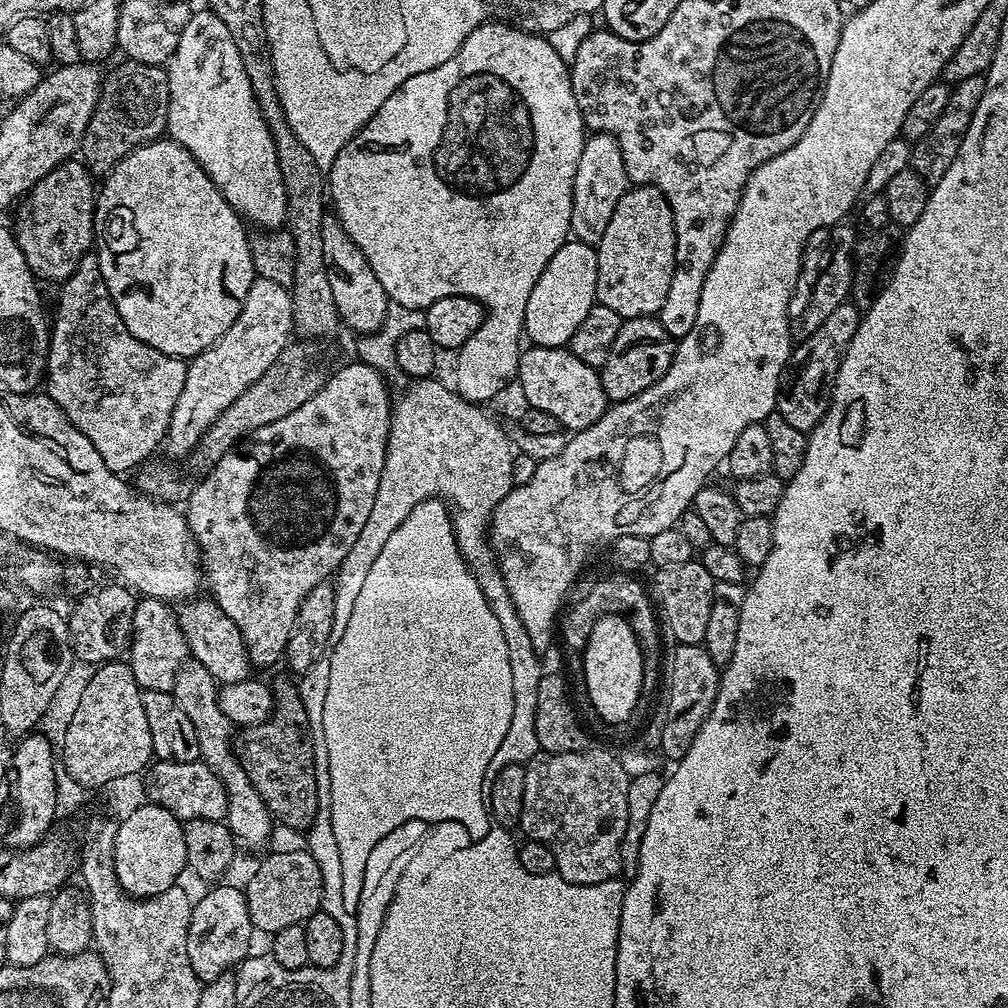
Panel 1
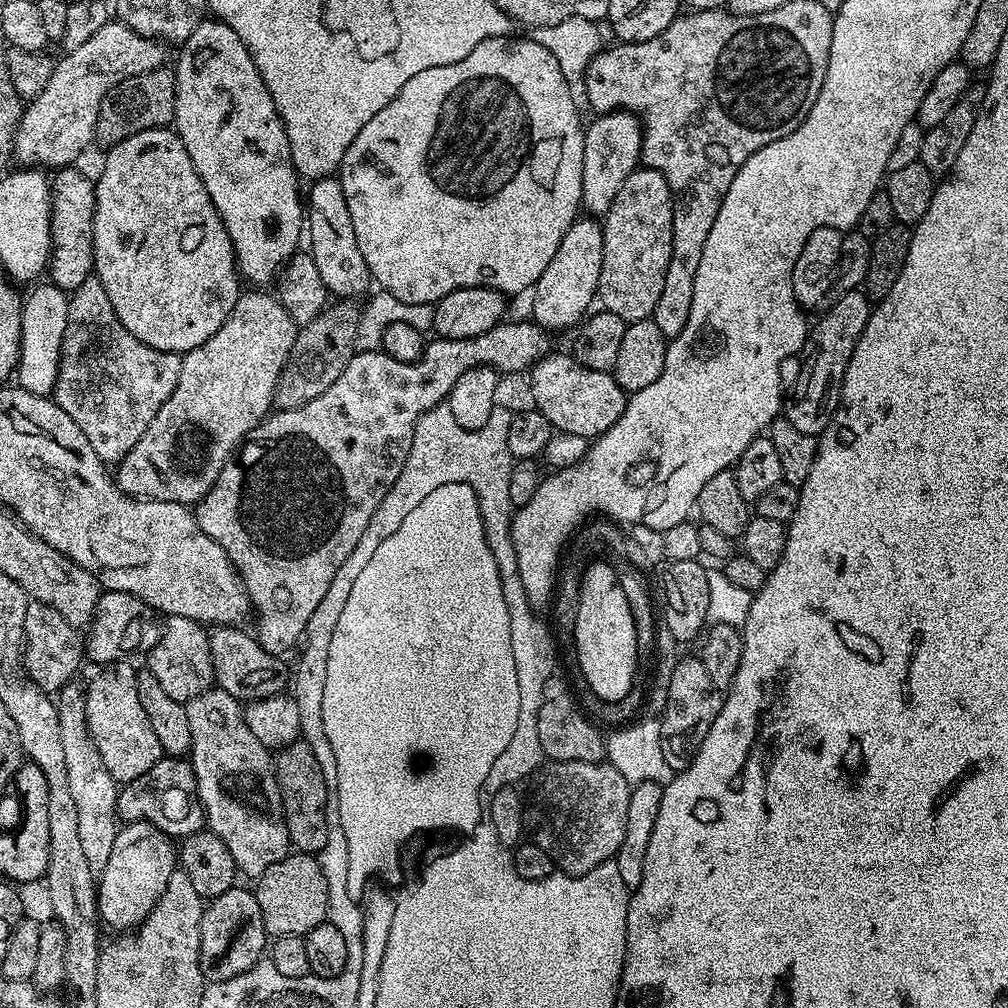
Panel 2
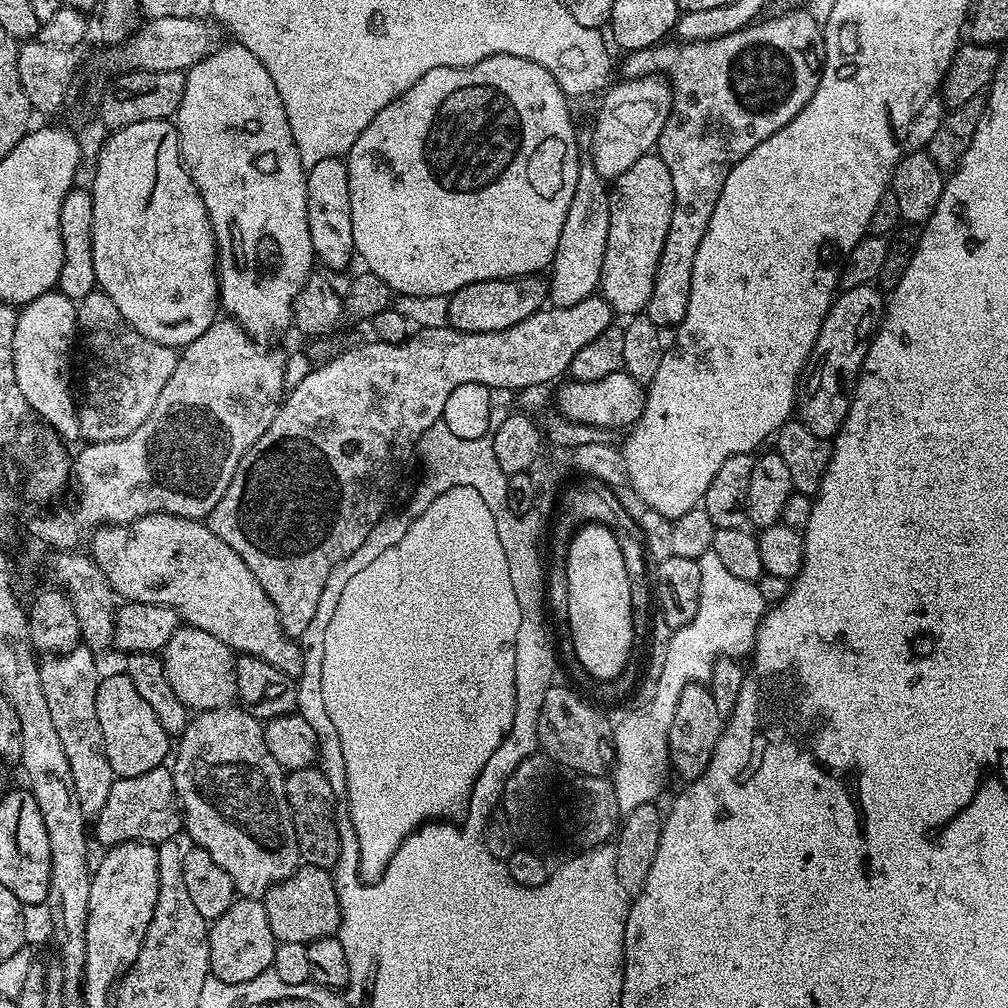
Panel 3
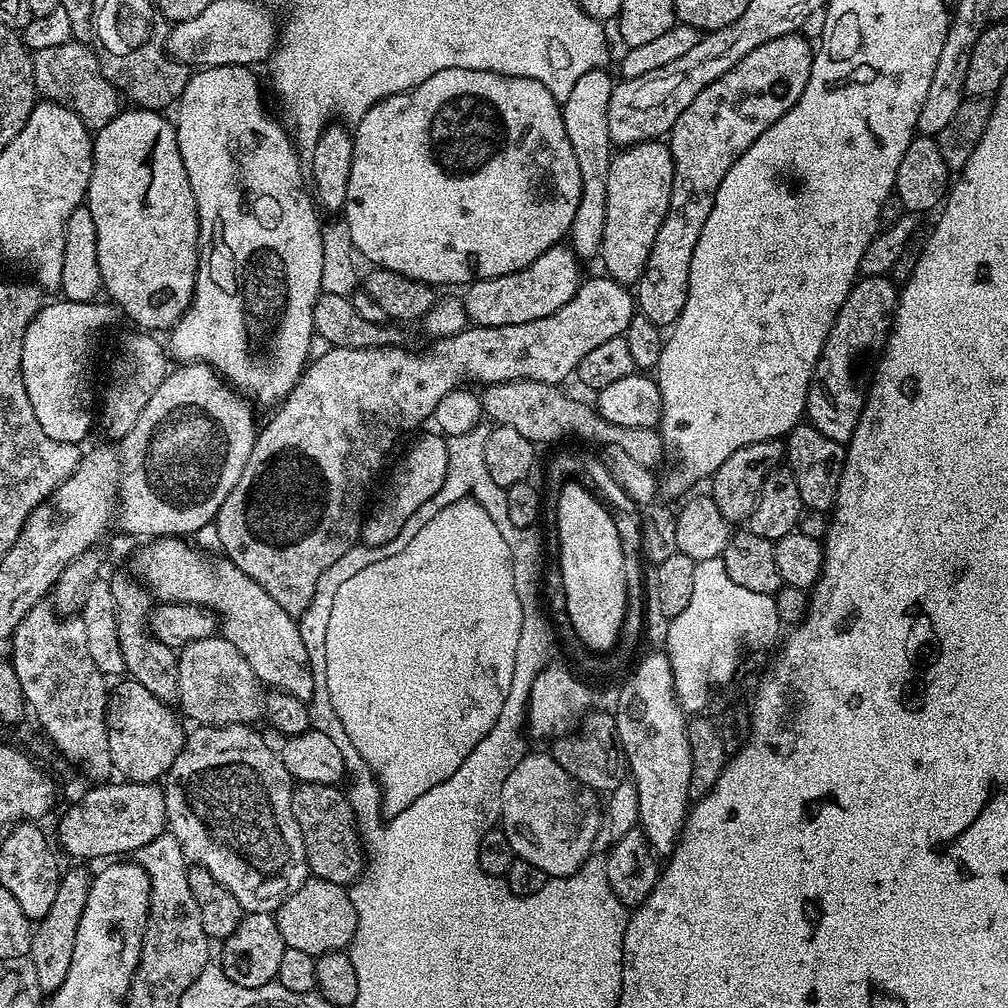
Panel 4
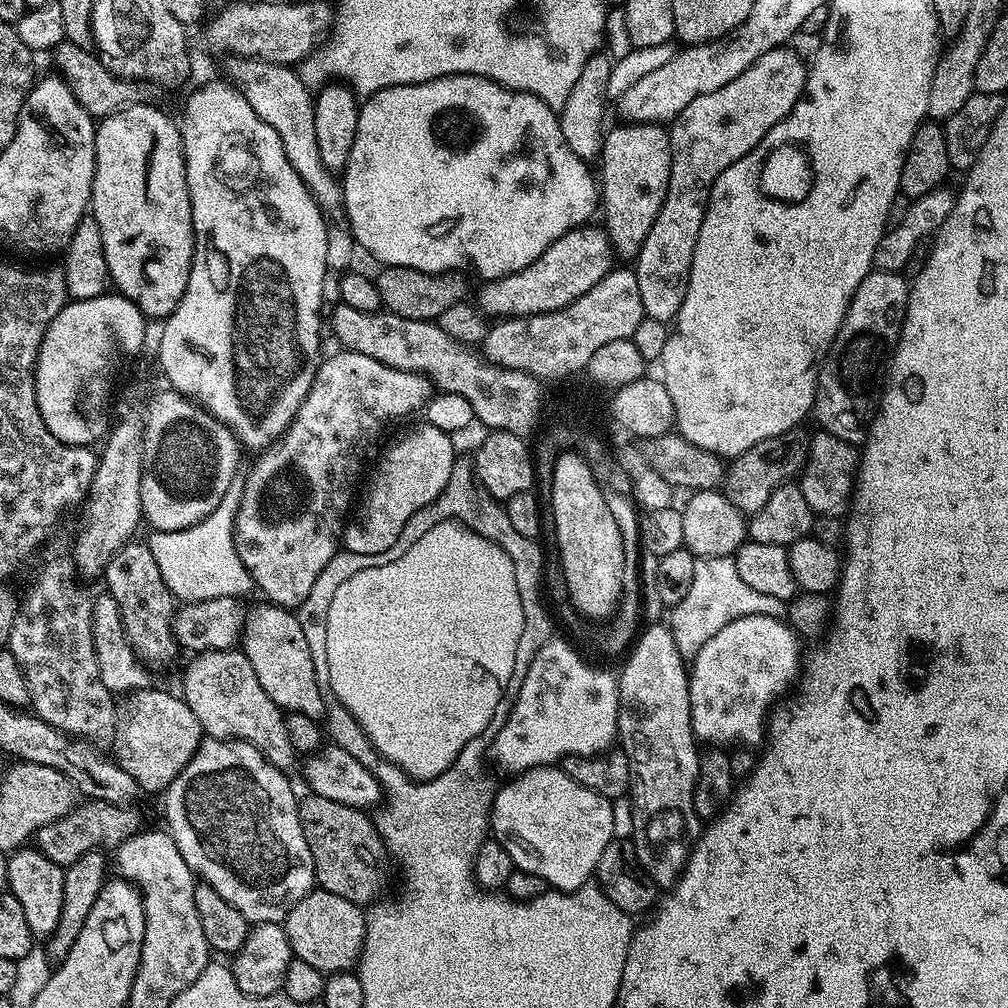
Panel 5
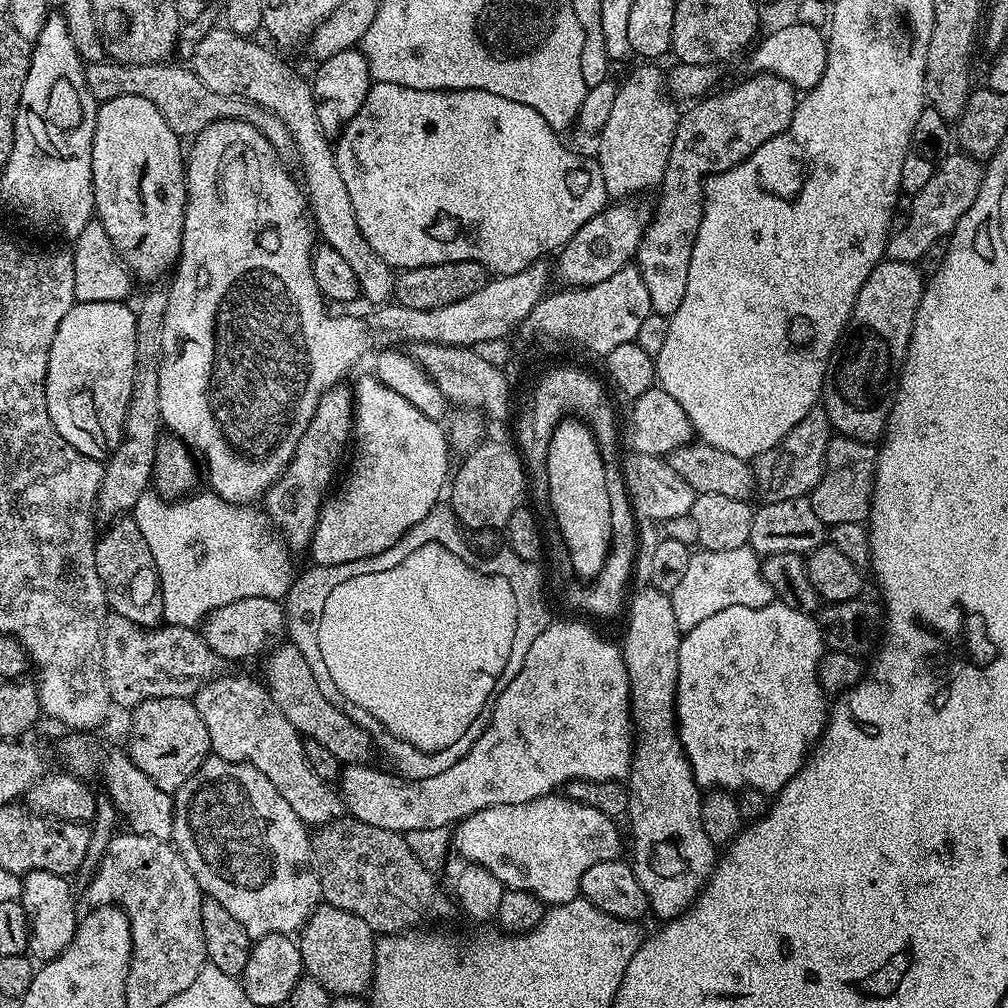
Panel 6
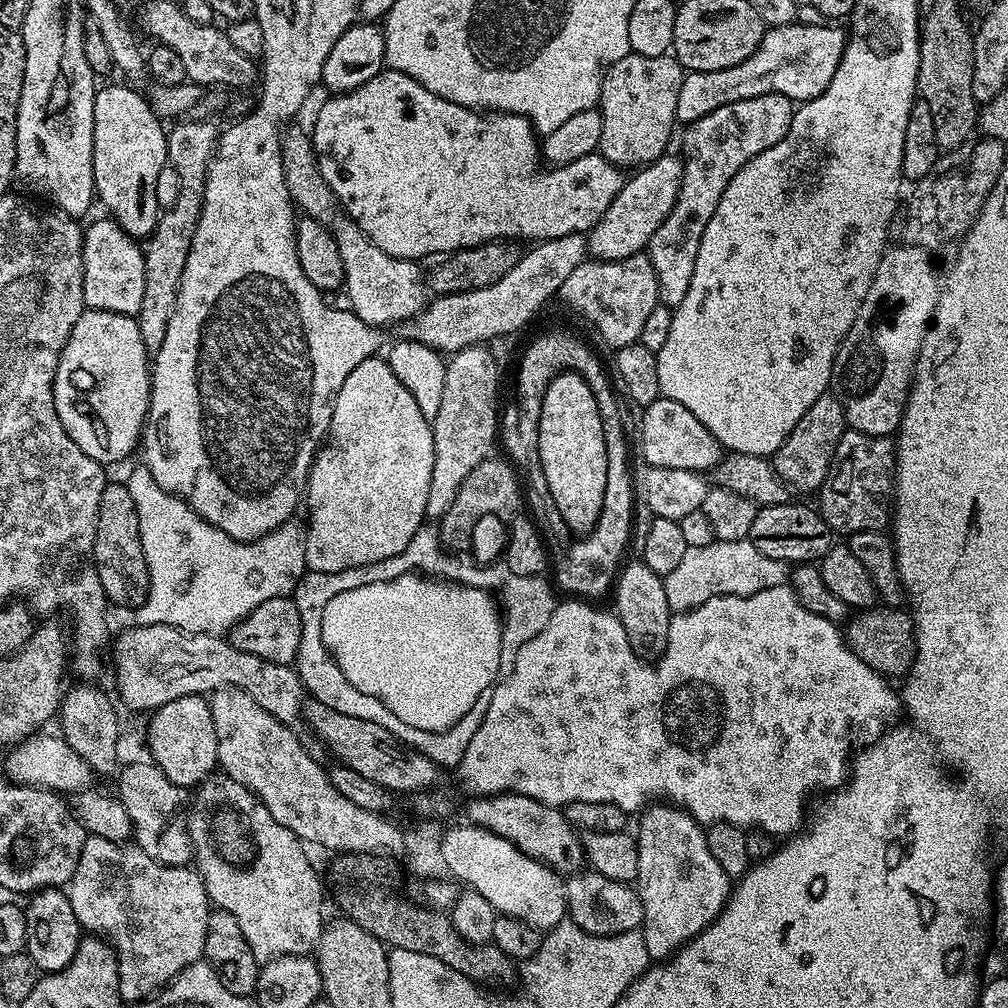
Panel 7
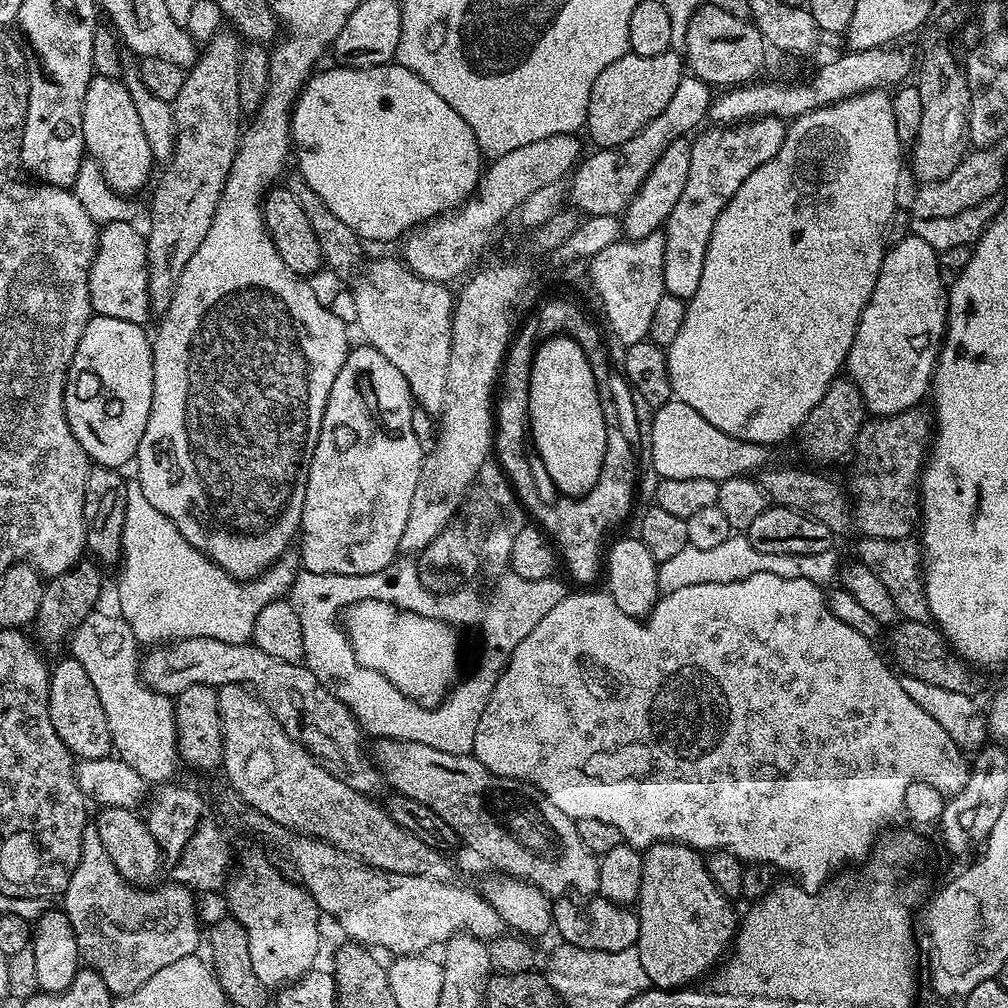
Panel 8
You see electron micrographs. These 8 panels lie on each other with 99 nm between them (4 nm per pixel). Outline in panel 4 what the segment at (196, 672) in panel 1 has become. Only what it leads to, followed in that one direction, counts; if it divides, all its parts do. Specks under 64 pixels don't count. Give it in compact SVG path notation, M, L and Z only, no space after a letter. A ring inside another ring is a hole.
M206 724L193 729L187 733L184 749L174 758L174 766L170 766L162 781L168 828L174 838L178 838L184 859L210 870L210 874L238 898L245 913L275 913L298 886L310 879L302 830L292 809L292 776L281 762L277 749L271 748L255 732L255 727Z

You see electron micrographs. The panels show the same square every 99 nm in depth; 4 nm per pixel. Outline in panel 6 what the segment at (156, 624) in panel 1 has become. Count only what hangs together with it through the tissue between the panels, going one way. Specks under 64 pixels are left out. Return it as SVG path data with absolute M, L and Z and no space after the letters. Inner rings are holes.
M217 674L214 679L207 680L194 697L198 714L202 714L202 722L206 722L210 734L211 755L239 764L250 763L262 770L262 774L278 786L278 794L290 802L290 810L298 814L305 826L319 826L341 819L346 809L337 789L324 784L322 778L310 770L310 762L306 762L304 753L304 740L294 726L286 722L267 687L259 679L224 675Z

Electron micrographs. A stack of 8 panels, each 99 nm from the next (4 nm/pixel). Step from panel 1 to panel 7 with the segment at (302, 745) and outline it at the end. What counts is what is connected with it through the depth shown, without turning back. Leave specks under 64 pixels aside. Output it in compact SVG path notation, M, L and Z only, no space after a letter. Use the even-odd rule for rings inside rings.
M344 854L337 860L340 861L333 866L332 872L340 883L336 900L344 911L341 913L358 926L362 926L362 930L374 934L374 938L378 938L389 949L401 948L414 950L414 954L430 954L464 976L469 976L481 986L493 984L496 988L504 988L496 990L508 990L517 983L517 965L509 956L502 954L502 950L498 950L496 944L469 946L454 930L451 919L443 911L419 908L416 904L403 904L398 897L392 896L396 872L392 869L391 859L363 854Z

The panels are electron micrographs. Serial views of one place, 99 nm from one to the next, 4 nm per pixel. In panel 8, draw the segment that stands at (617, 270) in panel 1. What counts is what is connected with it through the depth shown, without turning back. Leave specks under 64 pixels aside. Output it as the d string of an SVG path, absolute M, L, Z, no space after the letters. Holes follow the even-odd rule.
M669 50L657 56L643 56L629 51L628 55L610 62L590 90L590 106L586 133L596 143L597 149L617 148L622 142L634 138L650 122L670 106L674 90L685 71L686 64L676 50Z

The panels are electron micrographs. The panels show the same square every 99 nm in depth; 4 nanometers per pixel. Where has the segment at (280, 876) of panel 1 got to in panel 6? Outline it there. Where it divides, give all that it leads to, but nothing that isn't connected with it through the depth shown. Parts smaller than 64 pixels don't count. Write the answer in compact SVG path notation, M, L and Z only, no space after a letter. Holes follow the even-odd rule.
M321 903L298 933L298 943L304 971L313 976L333 997L363 997L371 989L372 976L376 973L376 941L372 928L346 910Z

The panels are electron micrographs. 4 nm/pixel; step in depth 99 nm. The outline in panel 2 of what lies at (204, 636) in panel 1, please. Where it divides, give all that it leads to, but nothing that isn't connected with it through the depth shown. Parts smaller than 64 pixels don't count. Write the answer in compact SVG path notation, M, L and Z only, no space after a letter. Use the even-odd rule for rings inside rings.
M222 624L208 632L215 687L241 702L281 695L290 684L289 665L284 665L285 661L281 657L267 652L251 631L244 630L240 626Z

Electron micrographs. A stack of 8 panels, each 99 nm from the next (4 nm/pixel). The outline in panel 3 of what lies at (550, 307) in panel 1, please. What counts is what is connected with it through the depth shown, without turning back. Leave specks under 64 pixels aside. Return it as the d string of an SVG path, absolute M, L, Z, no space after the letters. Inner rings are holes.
M583 157L574 196L563 222L558 250L550 265L552 276L548 278L549 301L553 307L577 305L599 289L610 226L609 191L607 181L598 174L591 157Z

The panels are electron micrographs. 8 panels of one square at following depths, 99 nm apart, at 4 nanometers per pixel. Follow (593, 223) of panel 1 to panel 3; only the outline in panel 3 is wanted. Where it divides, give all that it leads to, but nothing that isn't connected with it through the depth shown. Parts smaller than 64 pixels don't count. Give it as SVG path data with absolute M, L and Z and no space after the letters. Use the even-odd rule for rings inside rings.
M663 75L634 76L621 81L603 93L604 101L592 128L590 157L598 174L607 182L626 174L638 158L649 155L657 147L672 109L672 86Z

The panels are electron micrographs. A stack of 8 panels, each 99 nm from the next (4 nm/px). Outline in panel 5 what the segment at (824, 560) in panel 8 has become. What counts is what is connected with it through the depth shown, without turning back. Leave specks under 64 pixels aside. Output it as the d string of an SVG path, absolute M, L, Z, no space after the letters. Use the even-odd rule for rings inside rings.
M723 556L697 559L694 566L694 583L690 585L686 598L674 605L671 612L670 627L674 642L681 656L691 658L714 634L718 634L718 630L722 630L722 626L743 616L783 617L786 604L778 598L759 593L749 583L742 582L733 557Z

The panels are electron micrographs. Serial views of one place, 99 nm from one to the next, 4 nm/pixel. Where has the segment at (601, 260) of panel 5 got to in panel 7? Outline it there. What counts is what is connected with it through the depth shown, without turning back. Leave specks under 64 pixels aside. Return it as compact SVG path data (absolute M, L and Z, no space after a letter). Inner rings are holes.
M665 154L660 156L654 163L641 167L633 177L630 176L614 198L614 202L602 214L602 218L593 226L591 232L587 233L588 251L591 259L620 261L628 257L639 255L648 245L654 231L658 230L666 215L673 209L674 202L677 200L678 190L680 189L680 178L684 173L683 161L676 155Z

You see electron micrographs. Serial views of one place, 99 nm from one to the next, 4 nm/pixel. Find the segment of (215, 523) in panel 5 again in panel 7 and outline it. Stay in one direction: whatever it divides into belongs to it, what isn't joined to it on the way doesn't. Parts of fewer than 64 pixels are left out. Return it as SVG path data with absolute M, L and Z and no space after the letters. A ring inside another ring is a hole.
M137 466L126 477L130 490L130 498L134 498L134 506L138 510L138 526L142 554L146 554L146 566L150 574L148 596L144 603L135 609L136 624L165 624L181 628L184 632L201 632L207 636L223 637L231 633L232 627L242 618L246 618L262 602L270 598L292 596L298 582L303 578L308 567L306 562L305 521L299 518L287 520L282 526L275 528L262 538L245 542L230 538L222 530L218 530L210 522L203 520L196 511L180 499L172 496L150 474L150 470Z

